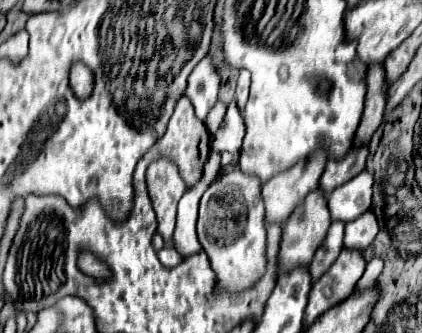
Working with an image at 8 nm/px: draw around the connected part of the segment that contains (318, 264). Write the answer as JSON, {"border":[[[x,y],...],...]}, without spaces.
{"border":[[[336,221],[336,223],[330,227],[324,243],[318,247],[314,259],[312,259],[310,267],[308,267],[308,271],[310,271],[310,275],[312,275],[312,285],[322,277],[322,273],[324,273],[324,271],[336,261],[336,257],[340,255],[342,247],[344,247],[344,245],[342,245],[342,237],[344,237],[344,223],[342,223],[342,221]]]}

